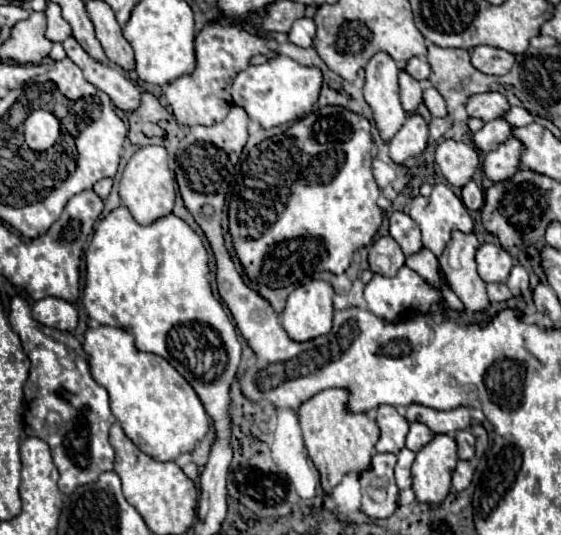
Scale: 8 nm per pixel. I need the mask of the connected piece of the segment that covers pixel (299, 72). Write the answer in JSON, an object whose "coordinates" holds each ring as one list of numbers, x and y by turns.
{"coordinates":[[278,55,264,65,250,65,240,71,232,83,232,99,236,105,246,109,250,119,258,121,264,129,294,121,312,111,322,85,322,71,318,67,304,67,298,61]]}

